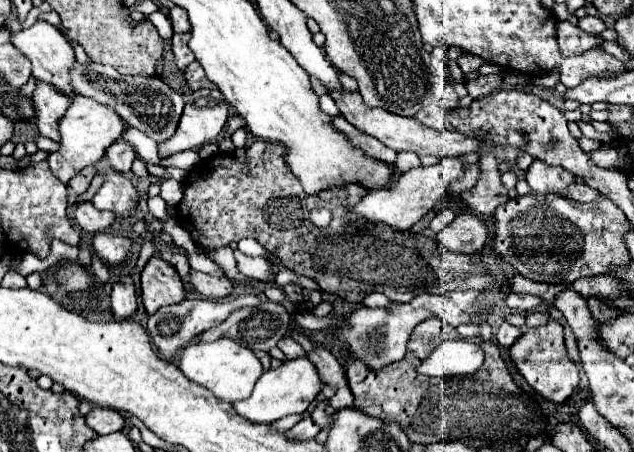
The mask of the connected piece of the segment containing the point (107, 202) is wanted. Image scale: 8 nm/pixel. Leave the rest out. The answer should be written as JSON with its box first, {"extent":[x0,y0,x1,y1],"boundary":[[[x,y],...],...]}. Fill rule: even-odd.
{"extent":[92,156,140,220],"boundary":[[[106,156],[96,166],[98,166],[98,174],[106,172],[106,182],[102,184],[98,194],[92,198],[92,204],[98,210],[114,212],[116,220],[130,218],[140,202],[140,194],[136,192],[136,188],[130,184],[130,180],[124,174],[114,172],[108,166]]]}

